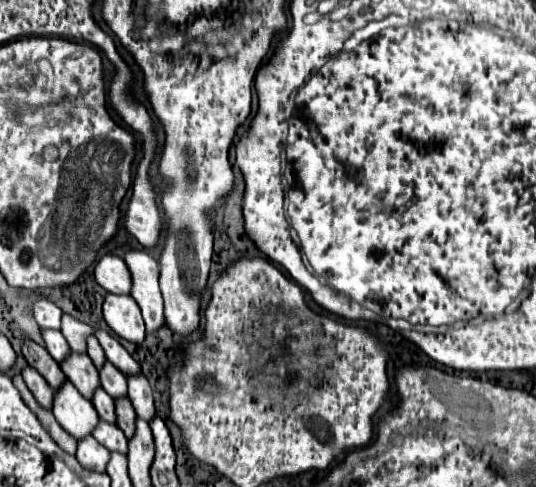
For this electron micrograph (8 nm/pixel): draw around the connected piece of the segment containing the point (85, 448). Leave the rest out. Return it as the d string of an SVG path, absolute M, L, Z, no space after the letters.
M87 435L77 441L77 459L87 469L105 471L105 465L109 461L109 451L101 443L95 443L91 435Z

